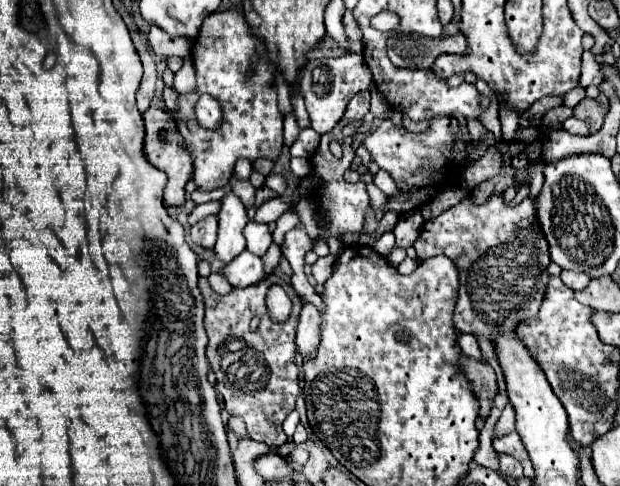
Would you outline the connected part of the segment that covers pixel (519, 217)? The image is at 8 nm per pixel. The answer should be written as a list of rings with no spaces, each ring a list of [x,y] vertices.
[[[503,195],[487,199],[483,205],[475,205],[473,199],[463,199],[459,205],[451,207],[443,215],[425,221],[419,239],[415,241],[415,251],[421,259],[445,255],[449,257],[459,271],[459,297],[455,303],[453,325],[459,333],[477,333],[487,339],[495,339],[499,333],[513,331],[521,319],[533,317],[539,311],[539,305],[545,297],[547,287],[547,265],[551,263],[549,245],[541,227],[537,227],[537,215],[533,211],[533,197],[527,197],[521,205],[511,207],[505,203]]]

